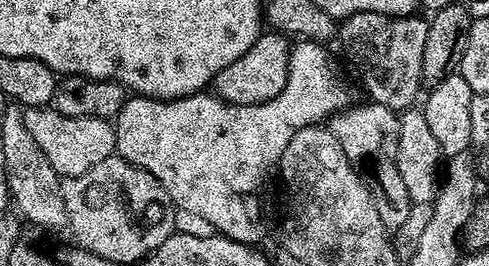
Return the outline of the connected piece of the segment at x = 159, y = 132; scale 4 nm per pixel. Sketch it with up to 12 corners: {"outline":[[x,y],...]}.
{"outline":[[315,41],[282,93],[130,97],[116,154],[179,210],[259,244],[298,129],[353,102]]}

